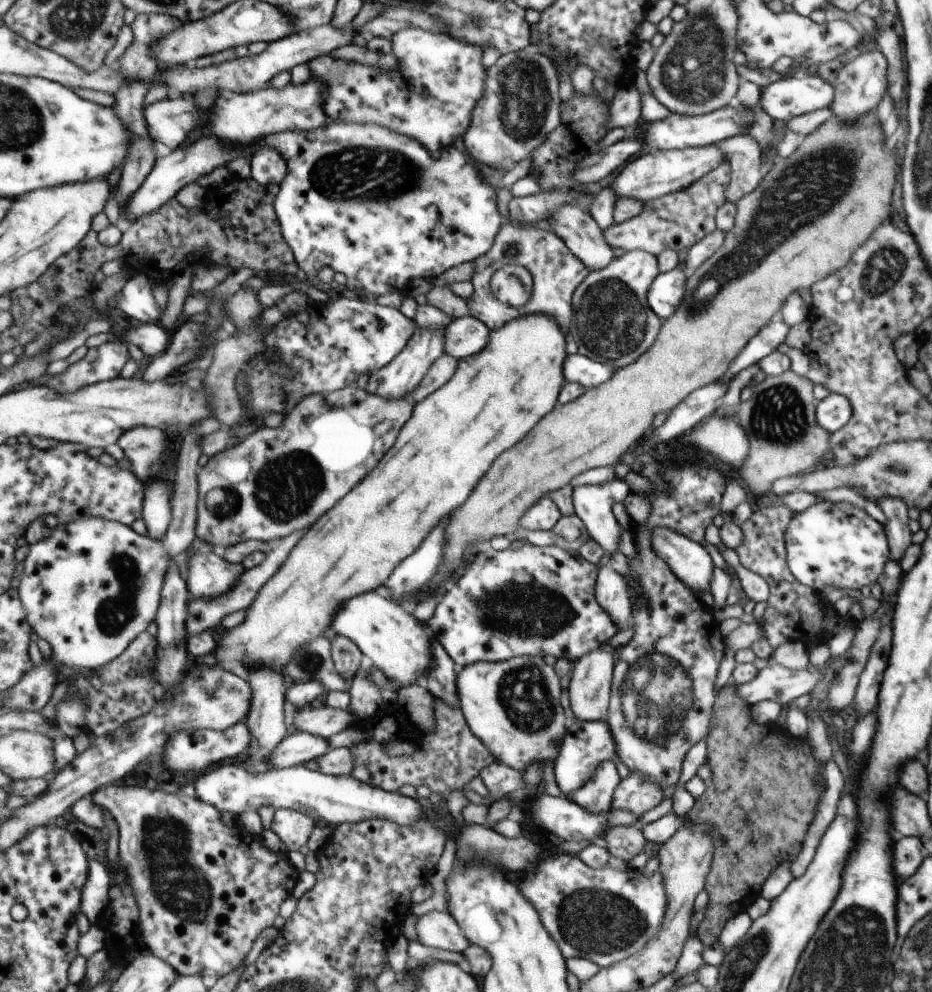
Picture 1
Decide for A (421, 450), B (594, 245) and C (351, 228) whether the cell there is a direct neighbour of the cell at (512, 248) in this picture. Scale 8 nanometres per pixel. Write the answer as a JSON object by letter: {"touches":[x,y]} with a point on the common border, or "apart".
{"A":{"touches":[532,314]},"B":{"touches":[570,251]},"C":{"touches":[490,248]}}

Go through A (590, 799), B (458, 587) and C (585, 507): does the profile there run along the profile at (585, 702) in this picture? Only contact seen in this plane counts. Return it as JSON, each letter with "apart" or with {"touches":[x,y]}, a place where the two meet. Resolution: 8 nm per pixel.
{"A":"apart","B":{"touches":[584,653]},"C":"apart"}

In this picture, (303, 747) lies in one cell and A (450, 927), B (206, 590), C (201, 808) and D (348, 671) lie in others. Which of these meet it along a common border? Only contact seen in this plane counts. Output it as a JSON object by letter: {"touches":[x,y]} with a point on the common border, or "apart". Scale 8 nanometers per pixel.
{"A":"apart","B":"apart","C":"apart","D":"apart"}

